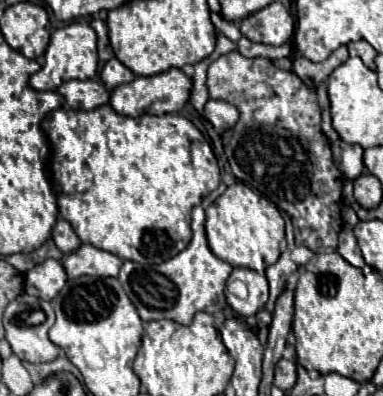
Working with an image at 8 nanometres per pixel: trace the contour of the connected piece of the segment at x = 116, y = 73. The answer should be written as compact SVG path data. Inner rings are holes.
M111 58L105 66L103 66L103 70L101 70L101 80L103 80L103 84L105 84L105 88L111 92L111 90L115 90L117 86L121 86L121 84L127 84L127 82L131 82L135 78L135 74L127 68L127 66L123 66L117 58Z

